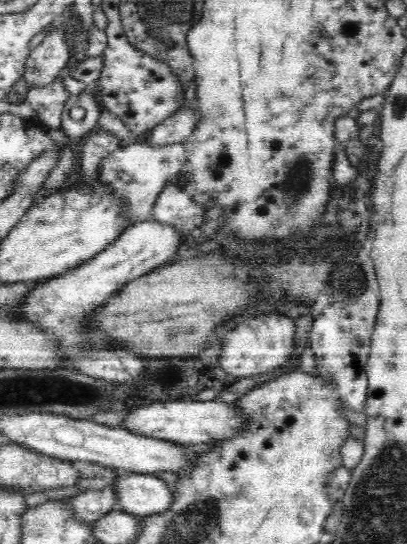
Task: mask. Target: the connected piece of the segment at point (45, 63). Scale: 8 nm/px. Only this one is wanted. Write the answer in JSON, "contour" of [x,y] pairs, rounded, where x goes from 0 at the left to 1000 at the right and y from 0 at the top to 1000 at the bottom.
{"contour":[[[160,44],[120,59],[76,96],[61,121],[66,160],[123,158],[165,123],[172,94],[160,79]]]}

